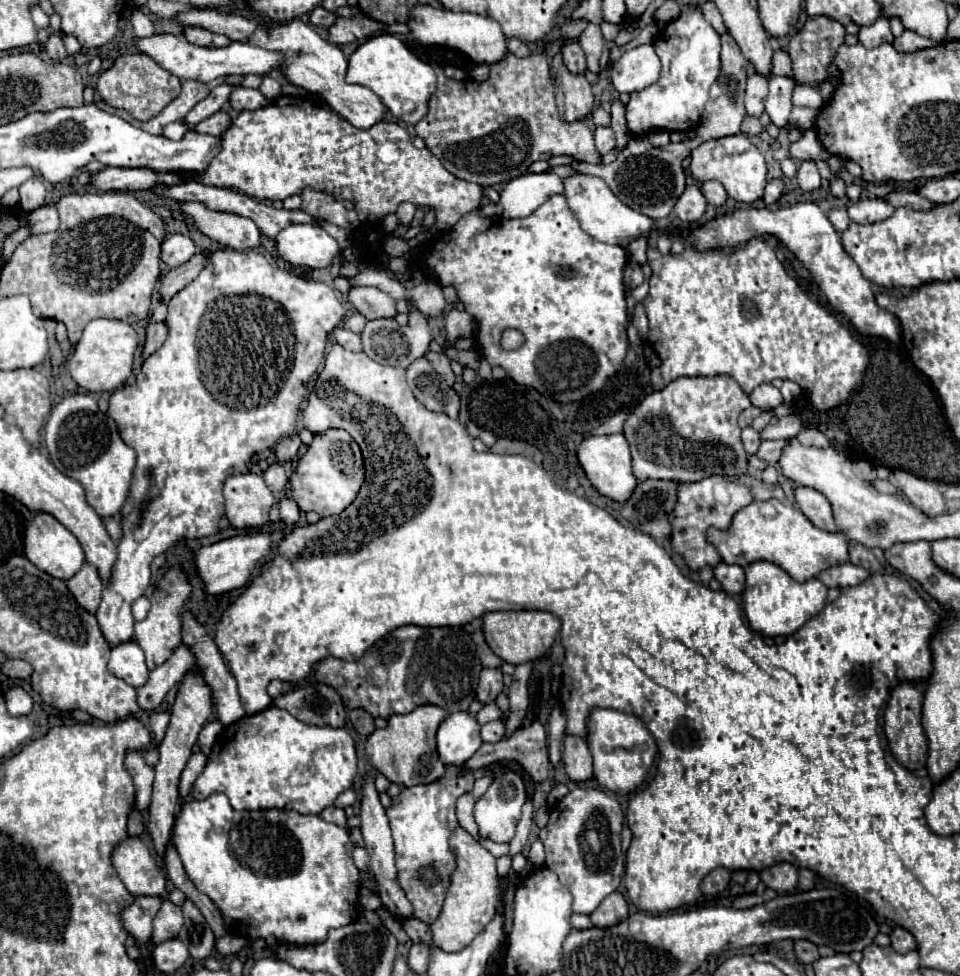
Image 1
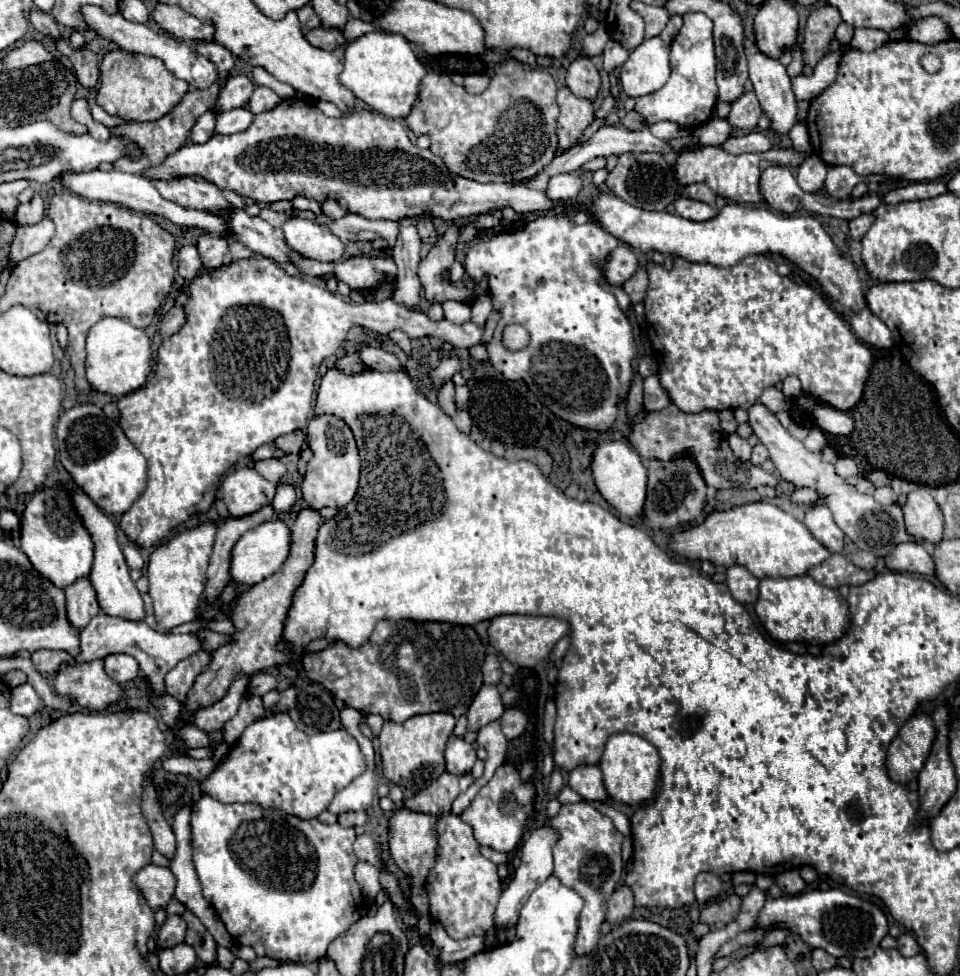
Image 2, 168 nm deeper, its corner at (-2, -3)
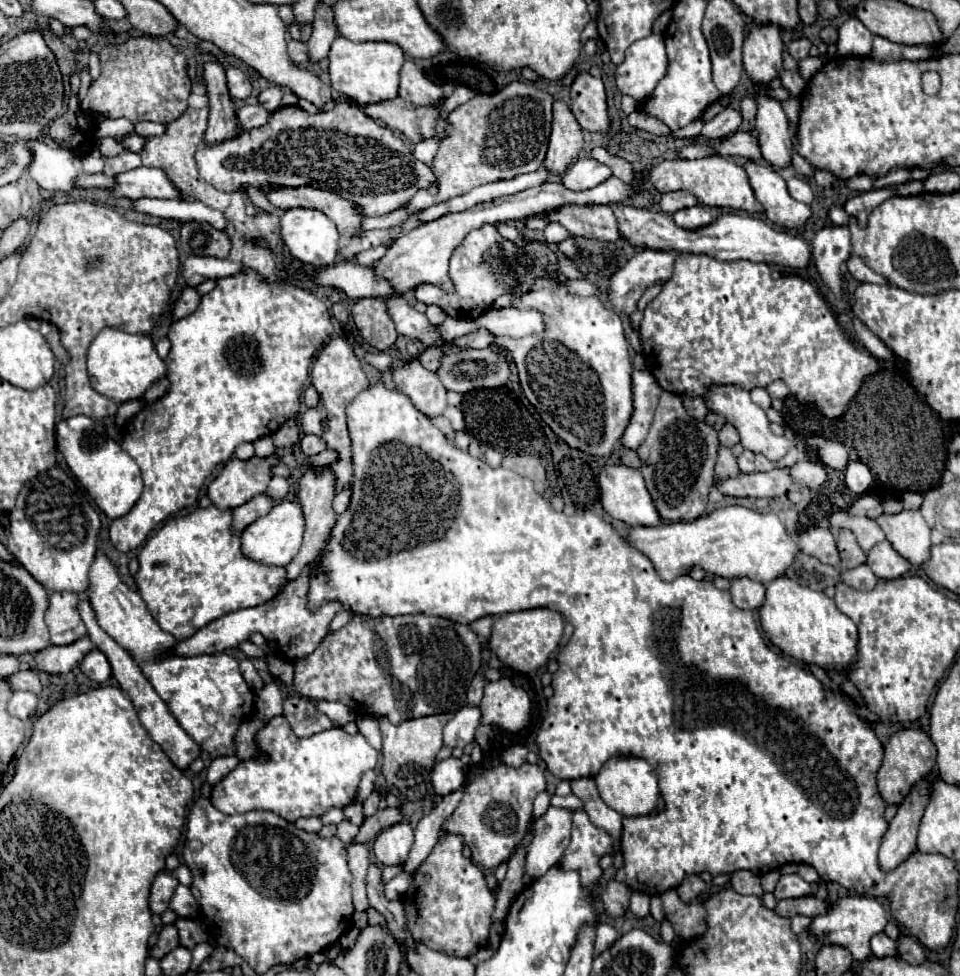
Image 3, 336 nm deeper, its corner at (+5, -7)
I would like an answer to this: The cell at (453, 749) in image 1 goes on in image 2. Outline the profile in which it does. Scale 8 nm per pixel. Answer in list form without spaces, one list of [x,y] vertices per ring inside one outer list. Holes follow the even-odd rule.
[[[450,737],[446,747],[446,771],[452,775],[470,773],[476,761],[476,751],[470,743],[458,737]]]

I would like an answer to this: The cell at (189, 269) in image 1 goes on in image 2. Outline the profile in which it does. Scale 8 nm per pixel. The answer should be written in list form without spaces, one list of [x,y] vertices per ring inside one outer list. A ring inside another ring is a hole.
[[[204,233],[198,237],[198,253],[202,255],[202,263],[206,269],[216,269],[224,263],[224,255],[228,251],[228,239],[212,233]]]

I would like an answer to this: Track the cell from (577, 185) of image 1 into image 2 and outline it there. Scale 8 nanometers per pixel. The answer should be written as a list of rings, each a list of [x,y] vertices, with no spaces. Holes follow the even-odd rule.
[[[602,193],[592,201],[588,213],[580,211],[572,215],[572,223],[582,225],[586,221],[598,221],[604,231],[614,235],[618,241],[632,245],[638,251],[660,251],[664,255],[678,255],[696,263],[712,263],[718,267],[730,267],[748,255],[778,253],[806,273],[810,273],[824,291],[842,303],[846,309],[860,309],[866,305],[864,291],[856,267],[850,259],[842,257],[830,235],[812,215],[782,215],[776,211],[750,205],[728,203],[716,217],[708,221],[688,221],[668,211],[646,211],[628,205],[612,193]]]

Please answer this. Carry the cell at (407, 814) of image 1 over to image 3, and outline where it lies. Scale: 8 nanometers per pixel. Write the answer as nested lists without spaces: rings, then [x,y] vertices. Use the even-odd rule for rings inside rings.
[[[397,823],[383,829],[377,839],[373,853],[381,865],[403,865],[415,841],[415,833],[409,823]]]

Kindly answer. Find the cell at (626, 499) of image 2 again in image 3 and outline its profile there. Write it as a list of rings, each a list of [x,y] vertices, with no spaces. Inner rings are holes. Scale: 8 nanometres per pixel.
[[[615,463],[615,465],[605,465],[601,475],[599,475],[599,491],[601,491],[601,505],[603,509],[617,521],[627,523],[629,527],[637,527],[637,525],[659,525],[661,517],[649,497],[649,491],[645,487],[645,481],[641,477],[639,469],[627,467],[623,463]]]

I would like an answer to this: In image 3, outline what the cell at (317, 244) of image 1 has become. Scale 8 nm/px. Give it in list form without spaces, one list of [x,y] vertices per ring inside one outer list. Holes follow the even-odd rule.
[[[289,209],[281,215],[281,239],[285,243],[285,249],[299,261],[313,265],[313,267],[325,267],[333,265],[337,259],[337,241],[339,233],[329,221],[327,215],[323,215],[317,209]]]

